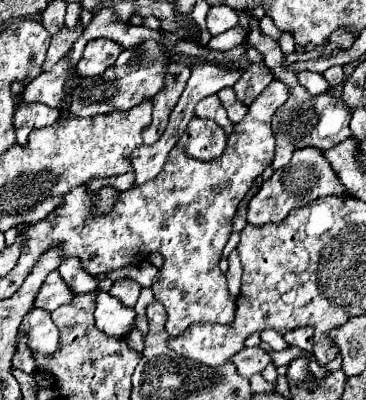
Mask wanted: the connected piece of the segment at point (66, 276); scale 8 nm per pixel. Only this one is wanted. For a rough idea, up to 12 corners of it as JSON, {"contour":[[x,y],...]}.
{"contour":[[76,257],[58,271],[74,293],[90,293],[98,277],[84,271]]}

